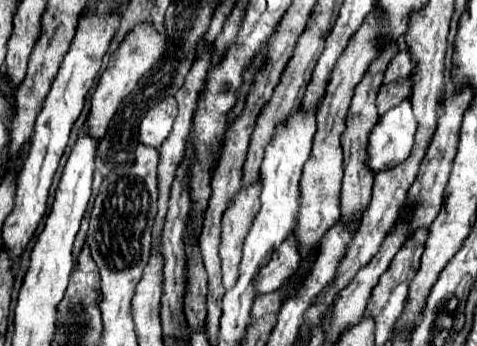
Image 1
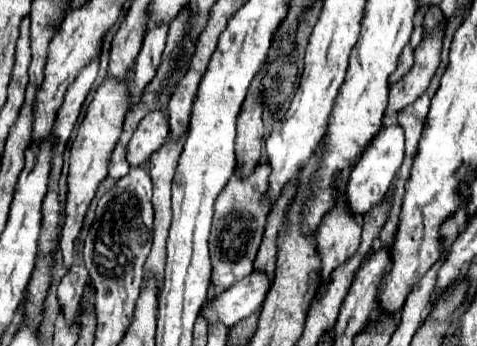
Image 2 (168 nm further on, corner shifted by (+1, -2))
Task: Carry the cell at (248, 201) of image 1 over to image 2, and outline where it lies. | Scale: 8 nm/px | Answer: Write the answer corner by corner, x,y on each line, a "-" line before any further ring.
261,162
249,176
241,176
239,172
235,172
215,202
213,226
209,236
209,254
213,264
211,282
217,292
231,288
237,280
253,272
253,260
257,256
267,224
265,208
261,208
261,196
265,196
265,188
269,188
267,182
269,182
269,162

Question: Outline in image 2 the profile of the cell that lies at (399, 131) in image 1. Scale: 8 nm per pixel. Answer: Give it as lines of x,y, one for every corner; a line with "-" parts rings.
399,124
385,126
379,132
379,136
375,136
375,140
367,148
367,152
359,158
357,166
353,168
353,172
349,176
347,194
345,194
345,202
353,216
365,216
373,206
377,206
387,196
387,192
401,168
401,162
403,162
403,140
405,140
403,128

